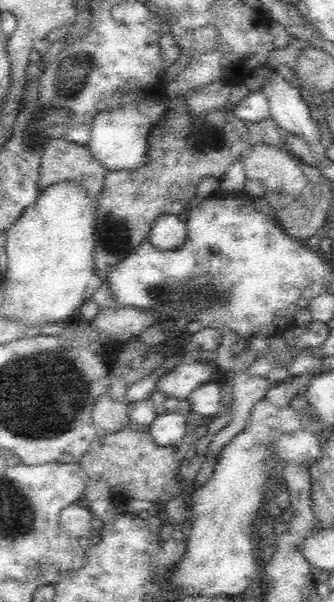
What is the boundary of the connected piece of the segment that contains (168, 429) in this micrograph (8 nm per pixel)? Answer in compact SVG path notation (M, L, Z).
M164 412L149 425L149 433L156 444L167 447L174 446L185 435L186 415L176 412Z

